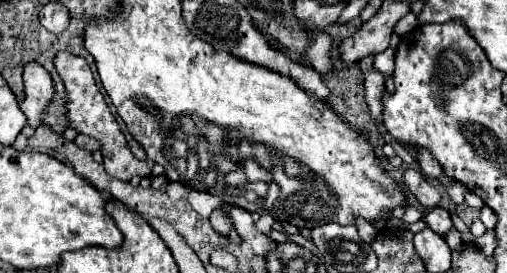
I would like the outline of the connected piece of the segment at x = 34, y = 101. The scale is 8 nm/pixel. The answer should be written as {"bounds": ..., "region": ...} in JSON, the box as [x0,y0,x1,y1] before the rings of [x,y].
{"bounds":[20,63,54,129],"region":[[[28,63],[24,67],[24,89],[26,99],[20,103],[20,109],[26,115],[28,125],[36,129],[40,125],[42,111],[48,107],[54,95],[54,83],[42,65]]]}

